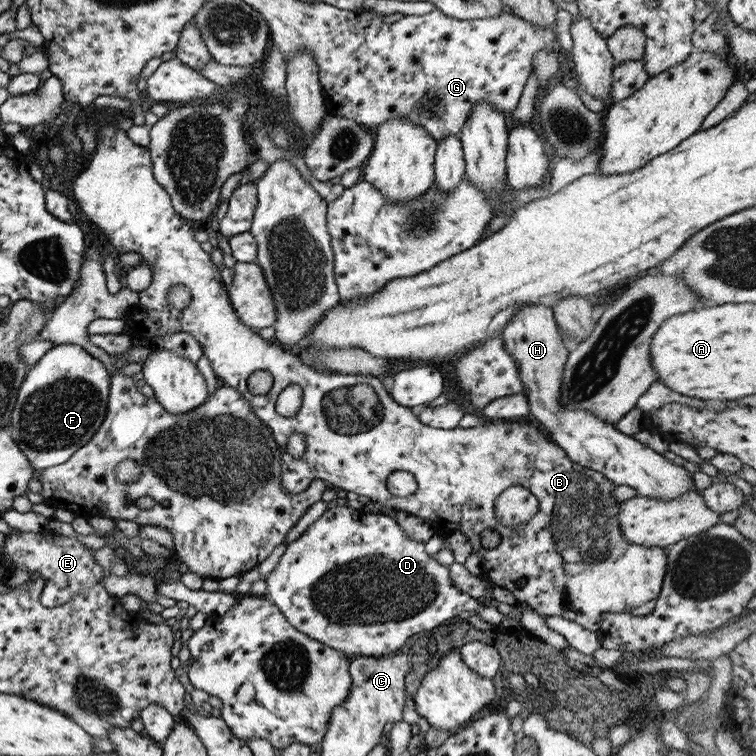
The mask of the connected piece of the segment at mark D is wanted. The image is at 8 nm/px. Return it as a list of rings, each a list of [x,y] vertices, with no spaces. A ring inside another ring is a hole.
[[[346,504],[327,508],[300,538],[286,546],[272,574],[264,578],[268,588],[265,597],[280,609],[293,627],[351,659],[395,654],[402,651],[412,635],[422,630],[440,629],[445,620],[458,617],[466,610],[475,610],[484,620],[496,624],[508,617],[458,592],[450,582],[450,569],[425,551],[425,542],[410,538],[385,514],[352,510]]]

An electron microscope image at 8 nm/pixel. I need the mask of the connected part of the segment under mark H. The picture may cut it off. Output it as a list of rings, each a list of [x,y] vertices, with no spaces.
[[[525,304],[503,328],[504,348],[515,360],[528,398],[529,412],[535,416],[550,439],[566,452],[571,462],[600,472],[618,485],[636,490],[636,496],[654,499],[677,499],[696,489],[692,474],[684,466],[669,462],[662,454],[622,433],[616,424],[606,422],[584,409],[571,409],[560,402],[564,365],[568,360],[567,345],[555,321],[551,307]]]

